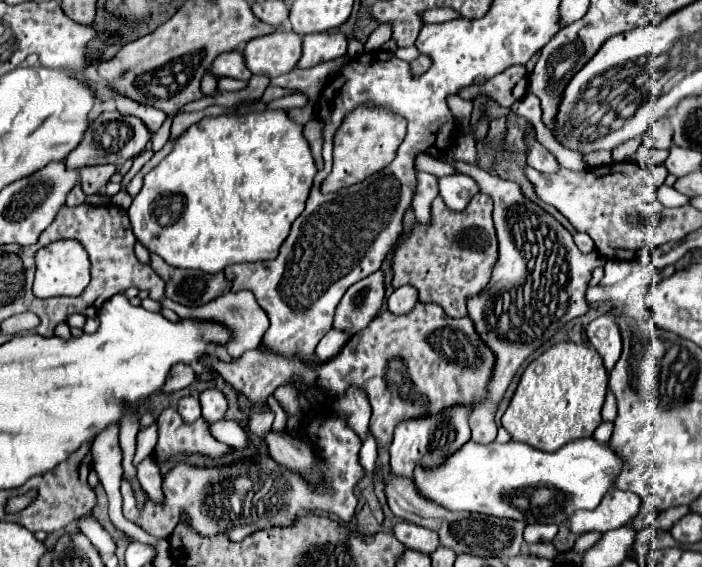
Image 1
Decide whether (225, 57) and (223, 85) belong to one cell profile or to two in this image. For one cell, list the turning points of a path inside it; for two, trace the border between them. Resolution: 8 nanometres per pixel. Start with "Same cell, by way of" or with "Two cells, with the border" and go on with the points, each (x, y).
Two cells, with the border (218, 77), (230, 77), (238, 80), (247, 81)

